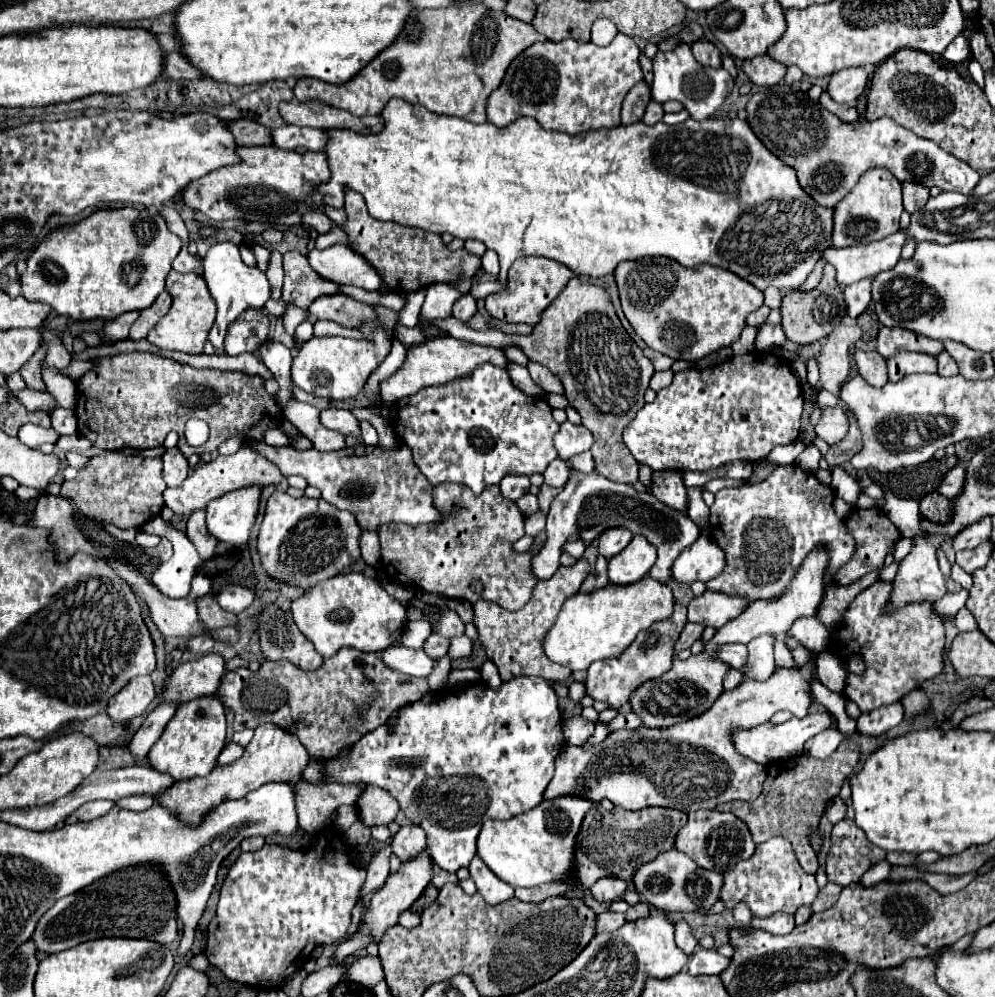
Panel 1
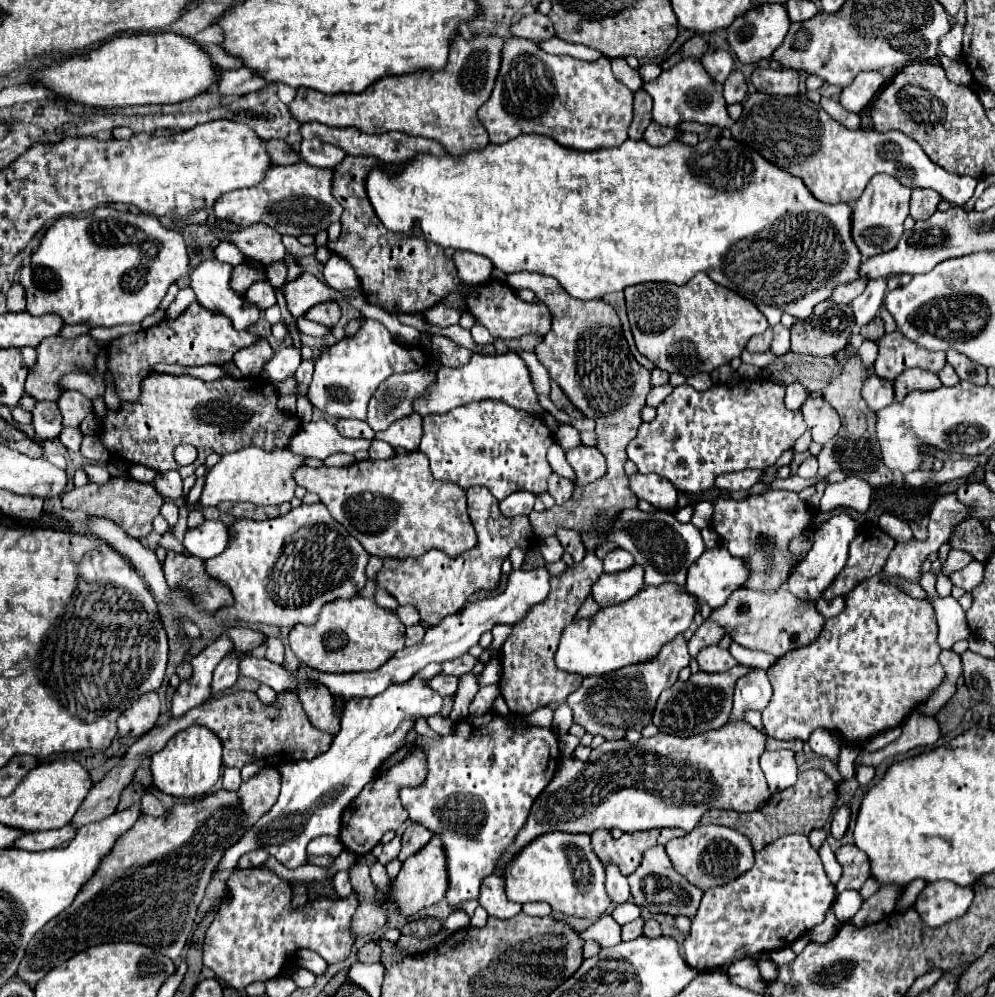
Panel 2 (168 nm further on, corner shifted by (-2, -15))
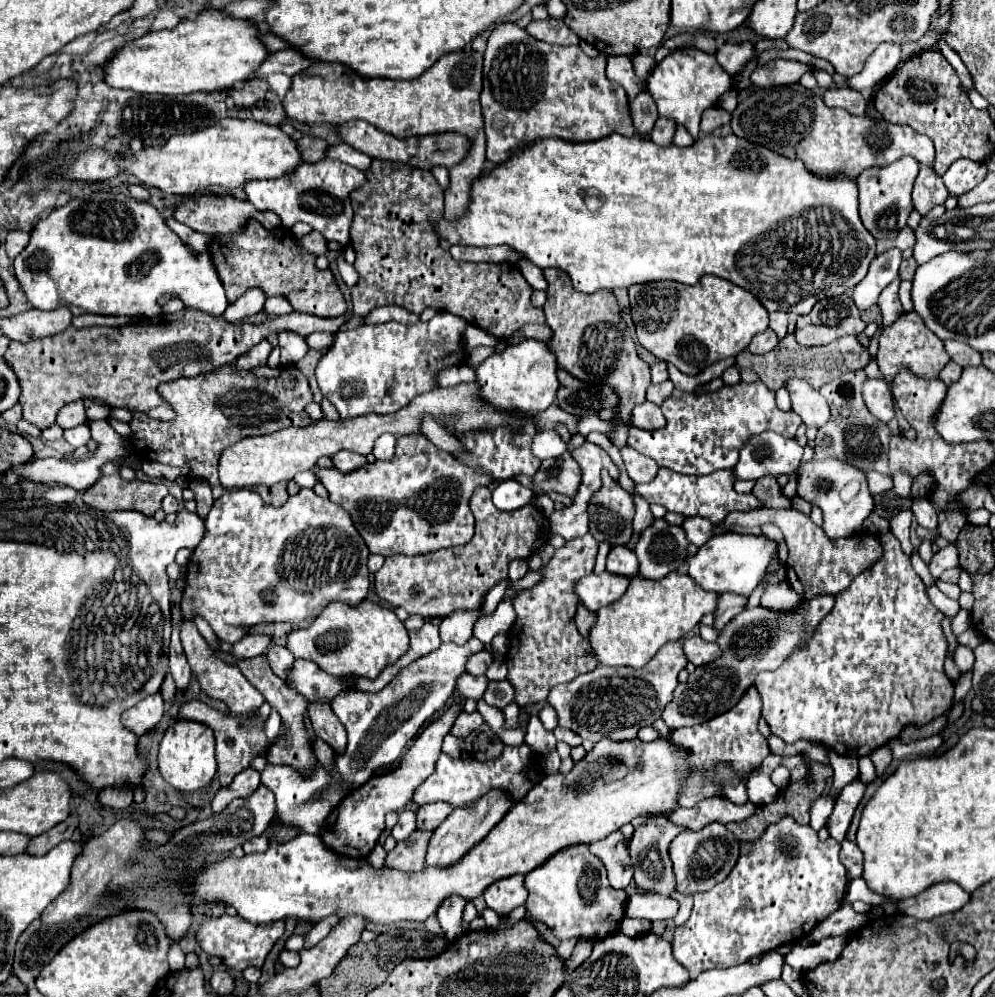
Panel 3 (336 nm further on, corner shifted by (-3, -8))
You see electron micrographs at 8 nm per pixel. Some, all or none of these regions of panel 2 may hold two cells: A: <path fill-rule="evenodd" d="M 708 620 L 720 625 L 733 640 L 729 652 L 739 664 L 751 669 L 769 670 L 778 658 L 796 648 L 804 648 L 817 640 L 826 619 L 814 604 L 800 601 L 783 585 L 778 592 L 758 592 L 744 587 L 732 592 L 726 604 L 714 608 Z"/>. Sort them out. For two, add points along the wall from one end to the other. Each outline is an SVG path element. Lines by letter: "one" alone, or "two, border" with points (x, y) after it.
A: two, border (733, 641), (751, 649), (761, 649), (772, 653), (777, 658)

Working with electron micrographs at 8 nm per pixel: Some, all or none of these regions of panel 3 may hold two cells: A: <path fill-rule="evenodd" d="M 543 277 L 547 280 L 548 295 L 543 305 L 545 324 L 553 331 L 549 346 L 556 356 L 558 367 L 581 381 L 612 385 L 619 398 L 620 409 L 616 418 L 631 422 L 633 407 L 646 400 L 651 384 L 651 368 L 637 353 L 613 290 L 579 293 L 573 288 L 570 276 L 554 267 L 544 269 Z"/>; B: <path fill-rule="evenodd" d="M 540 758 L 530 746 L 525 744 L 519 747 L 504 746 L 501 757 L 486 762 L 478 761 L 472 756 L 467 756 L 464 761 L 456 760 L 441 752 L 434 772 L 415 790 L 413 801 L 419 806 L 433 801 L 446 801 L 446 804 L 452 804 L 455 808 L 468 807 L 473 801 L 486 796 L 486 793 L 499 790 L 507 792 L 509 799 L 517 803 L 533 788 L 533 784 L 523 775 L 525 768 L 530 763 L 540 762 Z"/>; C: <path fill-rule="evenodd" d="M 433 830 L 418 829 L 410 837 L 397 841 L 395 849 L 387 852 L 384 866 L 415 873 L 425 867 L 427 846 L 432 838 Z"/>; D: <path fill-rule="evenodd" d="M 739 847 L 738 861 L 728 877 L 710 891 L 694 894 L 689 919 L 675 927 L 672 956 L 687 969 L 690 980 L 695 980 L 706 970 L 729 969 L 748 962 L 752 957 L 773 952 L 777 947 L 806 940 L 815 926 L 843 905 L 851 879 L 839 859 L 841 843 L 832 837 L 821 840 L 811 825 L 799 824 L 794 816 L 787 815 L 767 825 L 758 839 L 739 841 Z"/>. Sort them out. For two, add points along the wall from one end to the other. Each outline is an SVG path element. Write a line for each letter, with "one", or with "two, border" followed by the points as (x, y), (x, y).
A: one
B: one
C: one
D: one

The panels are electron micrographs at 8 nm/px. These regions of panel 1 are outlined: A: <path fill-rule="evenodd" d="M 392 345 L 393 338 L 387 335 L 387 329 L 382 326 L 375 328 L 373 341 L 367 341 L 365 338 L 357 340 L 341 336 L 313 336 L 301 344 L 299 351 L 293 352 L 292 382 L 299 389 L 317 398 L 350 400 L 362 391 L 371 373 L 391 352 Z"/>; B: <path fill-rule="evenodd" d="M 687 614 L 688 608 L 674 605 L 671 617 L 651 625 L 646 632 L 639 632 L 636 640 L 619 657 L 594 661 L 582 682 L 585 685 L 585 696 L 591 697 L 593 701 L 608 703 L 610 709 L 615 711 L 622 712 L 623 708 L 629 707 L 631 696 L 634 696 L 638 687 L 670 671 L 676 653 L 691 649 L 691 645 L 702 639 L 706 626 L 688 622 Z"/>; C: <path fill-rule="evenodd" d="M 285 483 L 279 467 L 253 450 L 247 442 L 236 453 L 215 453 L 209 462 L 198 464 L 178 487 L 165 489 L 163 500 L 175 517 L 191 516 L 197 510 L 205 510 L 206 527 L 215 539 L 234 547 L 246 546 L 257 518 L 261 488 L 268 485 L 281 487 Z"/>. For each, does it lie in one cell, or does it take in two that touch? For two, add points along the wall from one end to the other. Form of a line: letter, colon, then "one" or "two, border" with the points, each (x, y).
A: one
B: two, border (687, 621), (675, 642), (676, 652)
C: two, border (260, 488), (255, 486), (245, 487), (227, 492), (213, 499), (205, 509)

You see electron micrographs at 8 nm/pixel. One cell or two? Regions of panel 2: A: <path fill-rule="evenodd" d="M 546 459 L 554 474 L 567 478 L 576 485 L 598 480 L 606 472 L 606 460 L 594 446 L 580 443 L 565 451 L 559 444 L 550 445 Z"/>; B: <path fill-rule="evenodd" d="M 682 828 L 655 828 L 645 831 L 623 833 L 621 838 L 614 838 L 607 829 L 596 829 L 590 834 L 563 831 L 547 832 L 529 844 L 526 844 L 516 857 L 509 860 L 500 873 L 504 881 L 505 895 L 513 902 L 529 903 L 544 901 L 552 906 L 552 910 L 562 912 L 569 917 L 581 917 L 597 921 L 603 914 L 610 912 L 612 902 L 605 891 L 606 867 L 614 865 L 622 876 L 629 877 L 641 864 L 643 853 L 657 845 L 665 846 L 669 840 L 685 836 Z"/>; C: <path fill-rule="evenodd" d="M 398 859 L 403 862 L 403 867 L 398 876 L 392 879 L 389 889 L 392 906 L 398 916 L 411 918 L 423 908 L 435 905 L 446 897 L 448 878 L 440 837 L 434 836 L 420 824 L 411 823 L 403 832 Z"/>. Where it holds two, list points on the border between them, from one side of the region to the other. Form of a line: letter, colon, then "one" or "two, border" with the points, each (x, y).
A: two, border (566, 451), (564, 455), (576, 476), (575, 483)
B: two, border (590, 835), (592, 851), (605, 867)
C: two, border (433, 835), (427, 843), (403, 862)

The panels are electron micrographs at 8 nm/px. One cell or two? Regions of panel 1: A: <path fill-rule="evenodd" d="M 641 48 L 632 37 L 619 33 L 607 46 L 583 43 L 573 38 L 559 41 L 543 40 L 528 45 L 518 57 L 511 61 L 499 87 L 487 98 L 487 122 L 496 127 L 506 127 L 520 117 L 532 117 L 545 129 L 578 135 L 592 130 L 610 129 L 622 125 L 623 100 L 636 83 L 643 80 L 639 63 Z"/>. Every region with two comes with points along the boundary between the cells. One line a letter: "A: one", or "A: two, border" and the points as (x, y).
A: one

